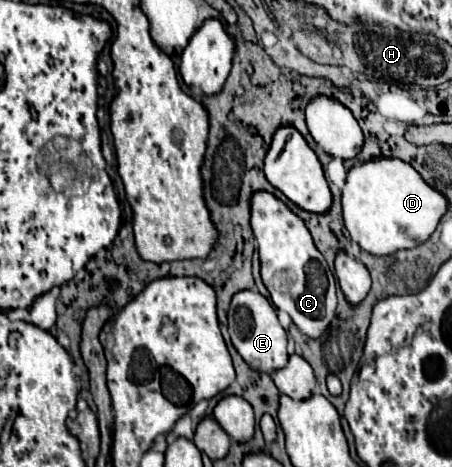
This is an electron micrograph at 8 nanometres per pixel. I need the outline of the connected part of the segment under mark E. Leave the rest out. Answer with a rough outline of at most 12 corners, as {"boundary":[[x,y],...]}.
{"boundary":[[258,291],[232,297],[228,331],[250,369],[288,363],[286,331]]}

